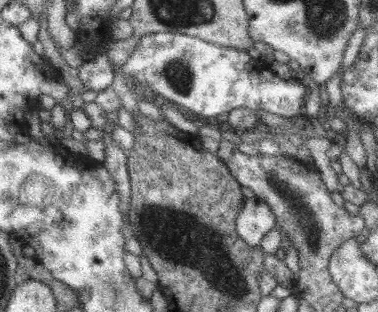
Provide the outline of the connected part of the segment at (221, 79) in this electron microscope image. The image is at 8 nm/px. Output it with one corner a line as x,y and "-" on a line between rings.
160,32
143,37
122,70
130,74
130,82
135,80
143,88
149,88
169,102
201,115
206,118
208,125
211,125
213,122
220,123
228,112
236,108
250,108
255,113
256,110
266,110
286,118
300,114
309,94
308,86
304,86
294,75
288,80
280,78
270,65
261,58
250,58
248,51
213,44
188,34

